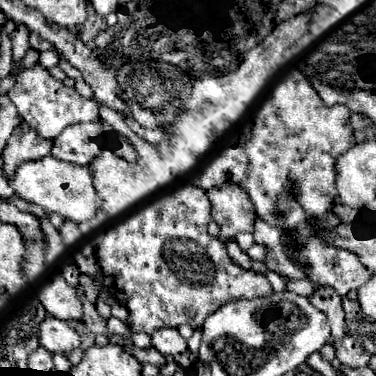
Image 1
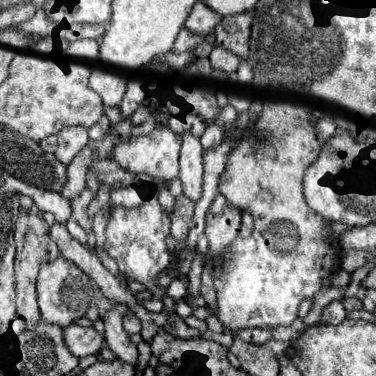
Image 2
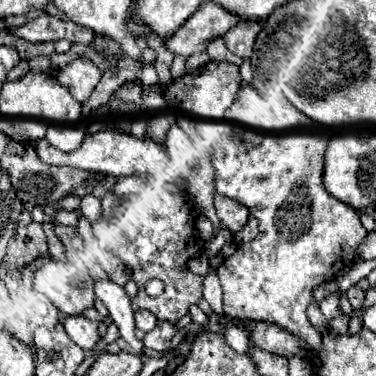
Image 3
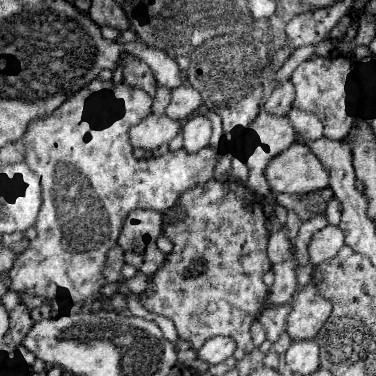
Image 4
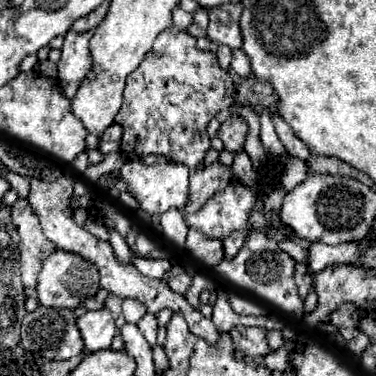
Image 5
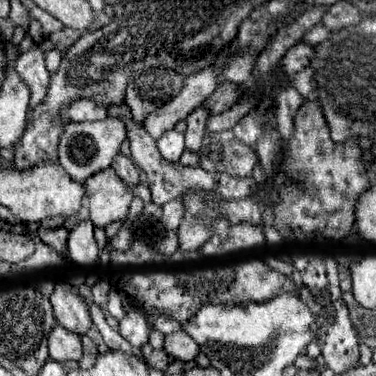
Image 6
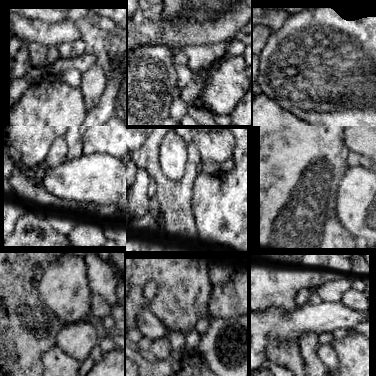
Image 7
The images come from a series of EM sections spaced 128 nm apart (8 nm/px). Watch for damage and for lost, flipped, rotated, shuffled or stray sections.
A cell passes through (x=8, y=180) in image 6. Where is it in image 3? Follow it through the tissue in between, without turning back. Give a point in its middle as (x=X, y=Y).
(x=118, y=154)

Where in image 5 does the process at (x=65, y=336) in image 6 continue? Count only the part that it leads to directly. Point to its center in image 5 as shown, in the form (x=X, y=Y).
(x=98, y=329)

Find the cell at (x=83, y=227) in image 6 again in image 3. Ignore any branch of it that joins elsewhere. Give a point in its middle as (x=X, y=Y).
(x=118, y=302)

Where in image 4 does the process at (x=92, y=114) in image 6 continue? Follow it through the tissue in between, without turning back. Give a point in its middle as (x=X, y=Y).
(x=327, y=87)

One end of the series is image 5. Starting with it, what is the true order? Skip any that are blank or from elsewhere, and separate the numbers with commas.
5, 2, 3, 7, 4, 1, 6

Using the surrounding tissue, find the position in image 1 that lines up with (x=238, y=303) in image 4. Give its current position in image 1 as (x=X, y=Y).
(x=132, y=285)

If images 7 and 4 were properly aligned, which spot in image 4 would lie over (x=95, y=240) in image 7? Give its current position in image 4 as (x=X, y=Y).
(x=290, y=269)

